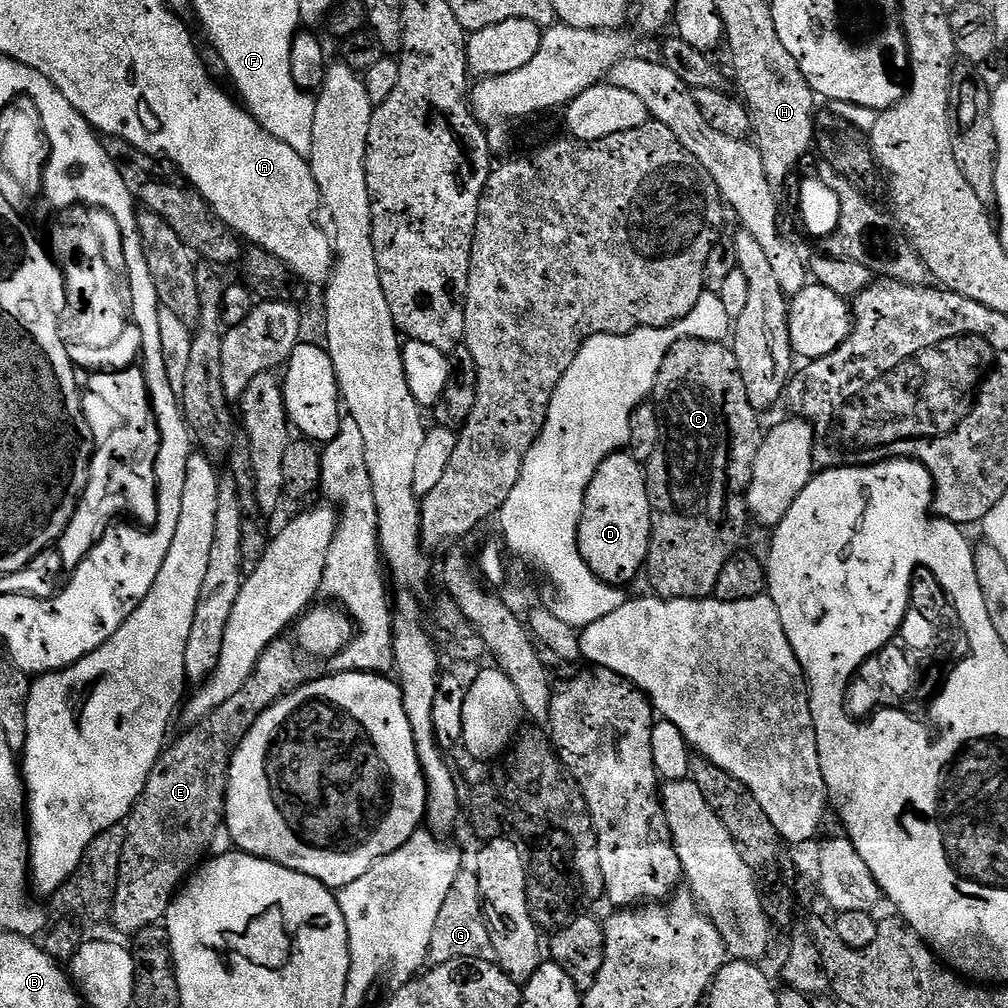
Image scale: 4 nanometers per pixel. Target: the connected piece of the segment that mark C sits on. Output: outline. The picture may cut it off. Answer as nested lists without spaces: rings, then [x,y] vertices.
[[[715,339],[706,340],[679,340],[666,354],[662,362],[662,370],[658,370],[656,385],[650,397],[651,403],[656,405],[656,413],[660,416],[660,446],[658,454],[654,454],[646,461],[648,477],[648,497],[650,498],[650,510],[652,511],[652,541],[648,547],[648,562],[646,576],[652,583],[651,591],[665,600],[707,600],[713,595],[718,586],[718,574],[722,574],[722,566],[731,556],[736,555],[740,544],[744,540],[744,531],[750,525],[750,513],[748,510],[748,487],[752,481],[752,467],[754,458],[760,449],[762,439],[762,427],[757,409],[753,408],[746,386],[742,382],[742,374],[738,370],[736,356],[727,343],[715,344]]]

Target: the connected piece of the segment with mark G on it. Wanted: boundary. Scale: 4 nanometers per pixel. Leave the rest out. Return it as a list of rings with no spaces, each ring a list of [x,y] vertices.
[[[461,870],[458,878],[454,878],[454,886],[450,886],[450,892],[446,894],[446,902],[442,902],[442,910],[438,910],[427,963],[435,966],[451,960],[495,961],[495,958],[488,922],[484,919],[484,901],[480,899],[478,878],[475,871]]]

